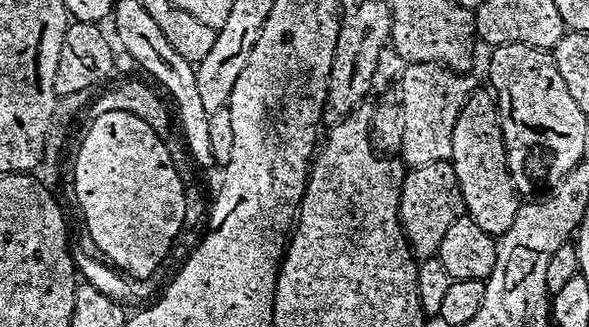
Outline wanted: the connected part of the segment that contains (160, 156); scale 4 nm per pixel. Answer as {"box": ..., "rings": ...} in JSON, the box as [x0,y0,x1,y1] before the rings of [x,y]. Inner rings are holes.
{"box":[72,113,186,278],"rings":[[[102,113],[102,117],[91,120],[87,124],[88,132],[84,135],[84,140],[80,143],[80,148],[76,151],[76,168],[72,171],[72,187],[76,190],[76,203],[80,206],[80,211],[84,214],[84,223],[88,226],[88,235],[92,238],[92,243],[101,251],[99,254],[113,268],[119,269],[125,276],[134,278],[150,278],[157,274],[160,262],[168,255],[168,250],[172,247],[172,242],[180,235],[180,230],[186,227],[184,222],[184,214],[186,213],[186,197],[184,196],[184,183],[178,172],[172,168],[172,155],[166,149],[166,143],[159,139],[154,133],[154,129],[150,129],[146,125],[146,121],[142,121],[138,117],[134,117],[134,113]]]}

